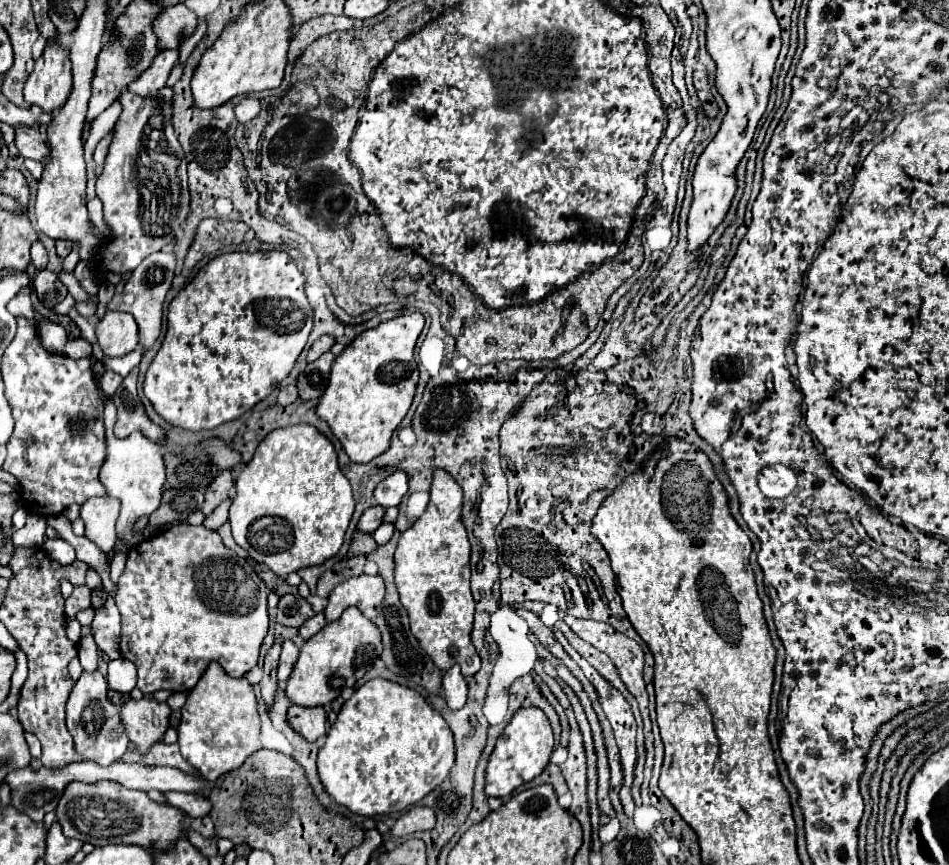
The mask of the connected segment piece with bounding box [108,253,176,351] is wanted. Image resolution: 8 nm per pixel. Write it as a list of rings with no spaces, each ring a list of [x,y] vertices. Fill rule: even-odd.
[[[154,253],[150,257],[146,257],[130,275],[128,283],[124,285],[122,293],[116,293],[112,297],[112,301],[108,303],[110,311],[124,311],[124,313],[132,313],[132,317],[138,321],[138,343],[142,345],[142,349],[150,349],[162,329],[162,303],[164,297],[172,285],[172,277],[174,277],[174,267],[176,267],[176,259],[174,253]]]

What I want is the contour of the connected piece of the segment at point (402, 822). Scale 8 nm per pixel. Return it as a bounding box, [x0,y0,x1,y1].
[390,807,436,837]

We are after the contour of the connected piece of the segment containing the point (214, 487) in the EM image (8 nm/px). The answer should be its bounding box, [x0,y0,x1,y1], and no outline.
[202,471,234,515]

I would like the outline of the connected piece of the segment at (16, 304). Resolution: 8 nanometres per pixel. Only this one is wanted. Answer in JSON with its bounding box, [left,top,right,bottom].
[8,287,34,321]

